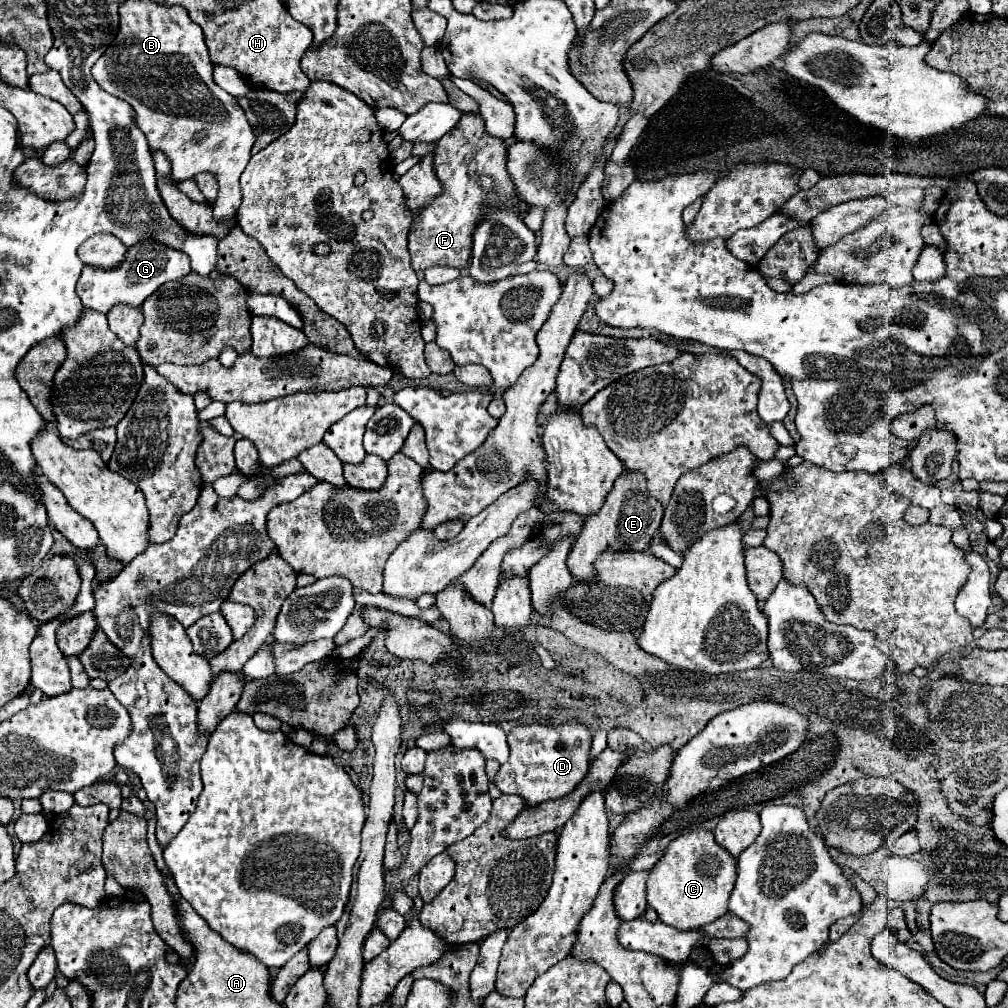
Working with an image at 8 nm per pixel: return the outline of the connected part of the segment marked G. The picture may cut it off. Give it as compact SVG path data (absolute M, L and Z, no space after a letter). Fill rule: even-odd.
M139 243L135 247L127 247L127 255L123 263L119 263L119 267L99 269L85 265L77 283L77 295L85 307L95 309L99 313L109 313L115 305L141 307L143 301L163 283L181 279L189 271L189 257L185 253L175 251L171 247L163 247L161 243Z

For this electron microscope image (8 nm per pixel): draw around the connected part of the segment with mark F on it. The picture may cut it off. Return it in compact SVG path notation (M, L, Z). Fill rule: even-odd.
M461 113L457 127L449 131L449 135L443 135L443 139L439 139L433 159L435 159L435 173L443 183L445 191L421 213L419 221L409 231L411 265L417 273L433 265L447 265L447 267L459 267L459 269L467 265L467 259L471 255L475 225L479 223L481 215L487 211L485 201L511 203L515 211L521 215L529 211L529 207L525 207L517 199L515 185L507 175L505 149L507 149L507 143L503 139L487 135L479 113ZM481 173L495 179L497 183L495 193L487 193L477 185L475 175L481 175Z

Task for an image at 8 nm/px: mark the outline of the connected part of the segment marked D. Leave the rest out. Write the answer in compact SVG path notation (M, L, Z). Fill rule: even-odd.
M579 721L565 725L519 725L507 735L511 757L501 765L493 783L507 795L519 795L527 807L569 795L589 771L591 729Z

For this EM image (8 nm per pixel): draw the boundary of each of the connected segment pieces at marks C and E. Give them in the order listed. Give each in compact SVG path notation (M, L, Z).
M697 829L691 833L685 833L677 839L673 839L661 859L655 863L655 867L649 871L647 877L647 905L653 907L659 915L659 919L675 929L687 931L703 927L705 923L715 921L719 915L727 913L727 903L731 897L731 891L735 887L737 879L737 861L719 845L715 845L713 833L707 829Z
M623 471L623 475L615 481L611 493L607 495L601 511L585 519L585 525L567 557L569 573L579 583L591 583L595 579L593 563L603 551L647 551L653 535L659 531L661 517L663 505L659 505L657 499L651 499L651 495L647 495L643 475Z

